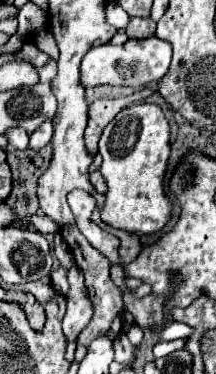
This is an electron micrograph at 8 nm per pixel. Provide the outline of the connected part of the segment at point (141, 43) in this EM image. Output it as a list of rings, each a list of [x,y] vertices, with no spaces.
[[[158,37],[148,39],[128,39],[124,45],[100,45],[90,49],[82,59],[82,85],[96,87],[96,85],[124,85],[124,87],[144,87],[148,83],[160,81],[172,59],[172,49],[166,41]]]

